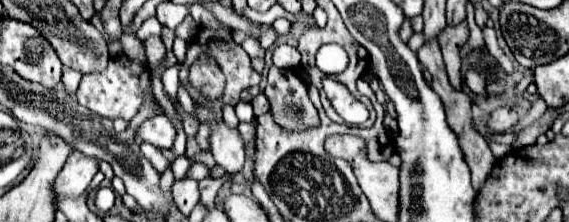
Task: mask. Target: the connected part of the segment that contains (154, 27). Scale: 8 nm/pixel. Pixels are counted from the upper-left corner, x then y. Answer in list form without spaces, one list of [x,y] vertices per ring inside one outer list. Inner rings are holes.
[[[157,18],[145,20],[143,26],[137,30],[137,38],[139,38],[139,40],[147,40],[149,36],[159,36],[159,38],[163,36],[163,34],[161,34],[161,24],[159,24]]]

